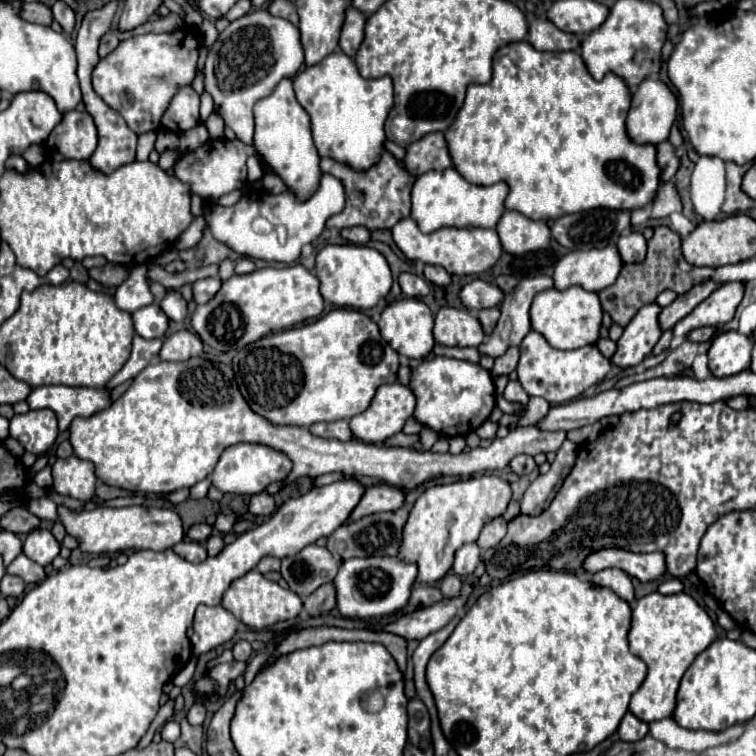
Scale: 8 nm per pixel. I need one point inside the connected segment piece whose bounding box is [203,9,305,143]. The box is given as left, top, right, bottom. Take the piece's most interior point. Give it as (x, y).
(256, 51)

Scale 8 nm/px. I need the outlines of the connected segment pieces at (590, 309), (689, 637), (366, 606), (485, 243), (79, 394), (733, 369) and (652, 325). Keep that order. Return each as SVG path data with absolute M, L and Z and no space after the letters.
M569 287L565 291L547 289L537 293L531 305L531 327L541 333L551 347L555 349L579 349L585 345L593 345L599 339L603 321L603 307L599 295L593 291L585 291L583 287Z
M649 593L641 597L633 609L629 647L637 657L647 663L649 673L643 685L631 697L629 711L647 723L671 717L677 707L677 689L683 673L689 669L693 659L701 651L705 651L715 639L717 632L711 617L703 607L699 607L699 603L691 595Z
M367 557L343 561L333 581L337 591L337 609L343 617L357 617L357 619L371 619L397 613L399 609L405 607L415 577L417 567L401 561L399 557Z
M401 219L393 229L393 241L397 247L405 253L407 259L423 261L429 265L439 265L447 269L451 275L477 275L487 271L497 263L497 259L503 253L499 235L495 229L483 229L483 227L469 227L469 229L457 229L457 227L443 227L435 233L423 233L413 219Z
M43 385L31 391L27 403L31 409L53 409L59 419L59 429L67 431L75 417L89 417L103 411L113 399L109 387Z
M737 331L719 333L709 347L709 369L715 377L729 377L747 371L751 365L751 341Z
M657 303L643 305L633 321L625 327L621 339L617 341L617 351L611 357L611 363L619 367L633 367L639 365L659 341L663 329L659 323L661 307Z

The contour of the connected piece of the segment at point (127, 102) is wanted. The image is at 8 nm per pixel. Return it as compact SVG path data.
M173 29L169 33L147 33L147 35L135 35L129 37L125 41L121 41L117 45L117 49L113 49L107 57L99 59L99 63L93 69L93 89L95 93L117 113L121 113L121 117L125 119L127 127L131 131L135 131L137 135L141 133L149 133L149 131L157 131L161 125L161 117L167 111L173 95L185 87L191 85L193 79L199 75L199 49L203 45L201 35L197 31L191 29L183 29L183 35L177 43L177 33L181 35L179 29Z

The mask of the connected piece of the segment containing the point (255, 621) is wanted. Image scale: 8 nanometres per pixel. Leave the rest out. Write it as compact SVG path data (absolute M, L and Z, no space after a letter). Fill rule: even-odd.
M251 569L243 577L235 579L229 589L223 595L221 605L229 609L241 623L245 623L251 629L263 629L269 625L275 625L279 621L287 621L299 615L303 603L301 597L289 589L283 589L279 583L265 579L257 569Z

